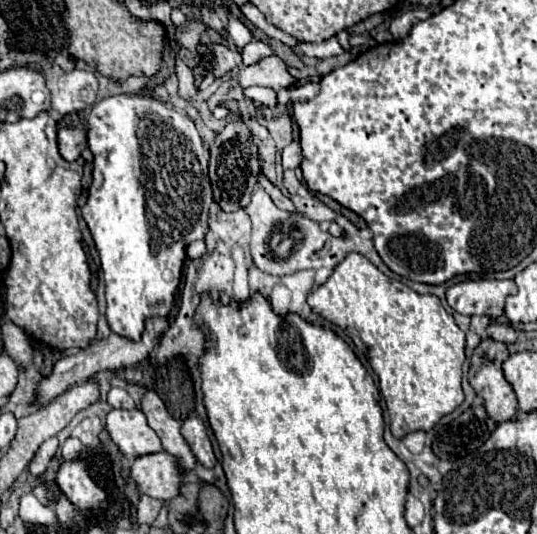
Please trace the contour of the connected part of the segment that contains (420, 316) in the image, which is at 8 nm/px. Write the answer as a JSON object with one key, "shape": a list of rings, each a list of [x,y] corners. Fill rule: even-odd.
{"shape":[[[349,253],[333,269],[333,275],[309,293],[307,303],[315,313],[345,329],[357,349],[364,349],[370,366],[379,377],[381,395],[391,417],[391,433],[395,437],[405,437],[419,429],[429,431],[443,415],[463,403],[461,365],[465,361],[465,333],[455,325],[453,317],[443,309],[435,295],[419,295],[405,283],[383,275],[361,253]]]}

